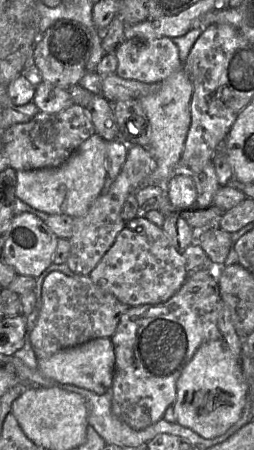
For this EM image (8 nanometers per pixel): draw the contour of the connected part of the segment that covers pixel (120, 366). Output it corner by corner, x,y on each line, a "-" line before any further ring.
201,268
197,271
191,271
185,283
181,288
167,301
160,304
145,304
140,306
129,307
126,313
120,319
115,333
110,338
114,347
115,369
113,383
111,386
112,411
114,415
123,423
134,430
143,430
163,419
164,414
169,406
173,406
176,400
176,382
180,377
184,367
190,362
197,349
206,341
222,339
222,334
217,325
218,303
221,300
219,281
216,281
209,273
207,268

